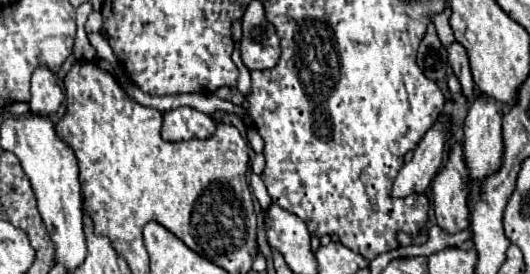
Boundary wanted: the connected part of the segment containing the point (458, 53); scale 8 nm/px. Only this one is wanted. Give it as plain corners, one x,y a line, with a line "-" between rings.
453,43
449,49
449,65
453,67
453,73
457,75
459,83
461,83
461,93
471,99
475,93
475,83
471,77
471,69
469,69
469,59
465,49
459,43

